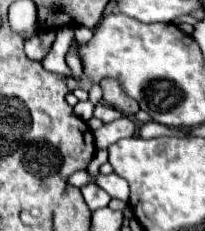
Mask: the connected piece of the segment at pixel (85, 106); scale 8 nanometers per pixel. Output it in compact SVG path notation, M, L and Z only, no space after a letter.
M89 100L79 101L74 106L74 113L84 121L88 121L93 117L95 105L93 105Z

